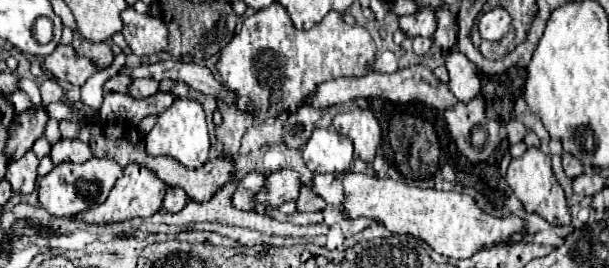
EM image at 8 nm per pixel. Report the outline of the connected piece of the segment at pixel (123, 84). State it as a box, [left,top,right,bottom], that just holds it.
[104,75,130,93]

